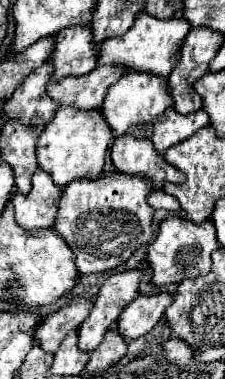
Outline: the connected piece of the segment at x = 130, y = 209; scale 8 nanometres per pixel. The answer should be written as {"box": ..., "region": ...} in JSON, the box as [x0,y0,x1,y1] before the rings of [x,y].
{"box":[53,172,153,274],"region":[[[117,172],[97,180],[75,180],[63,190],[53,230],[75,254],[79,274],[113,270],[125,264],[137,248],[153,240],[153,208],[147,204],[149,192],[149,186],[145,186],[141,178],[129,178]]]}

